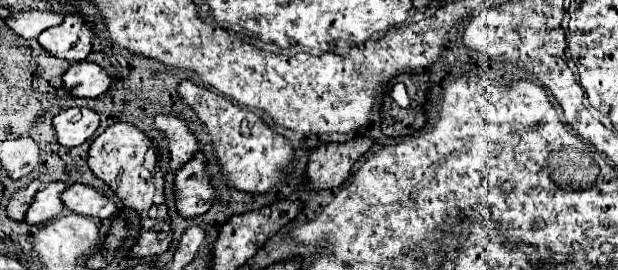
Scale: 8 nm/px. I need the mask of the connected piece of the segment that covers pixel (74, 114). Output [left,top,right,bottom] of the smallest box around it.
[54,108,100,146]

